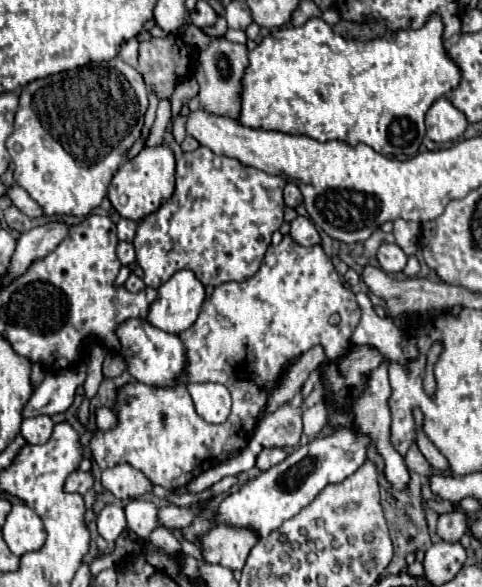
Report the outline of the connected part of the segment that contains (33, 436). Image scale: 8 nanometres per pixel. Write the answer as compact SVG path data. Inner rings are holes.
M34 416L22 422L20 434L26 438L28 444L42 444L42 442L48 442L52 428L54 428L54 422L50 416Z

